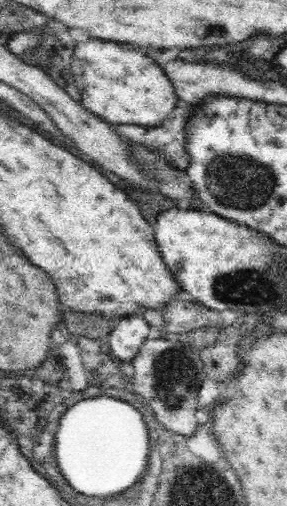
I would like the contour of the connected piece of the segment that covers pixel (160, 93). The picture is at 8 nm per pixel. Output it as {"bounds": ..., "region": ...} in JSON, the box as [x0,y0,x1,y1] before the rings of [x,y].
{"bounds":[71,39,175,127],"region":[[[93,39],[87,45],[75,47],[71,65],[82,104],[107,124],[155,127],[161,125],[175,109],[175,93],[169,79],[147,55],[125,51],[111,41]]]}

